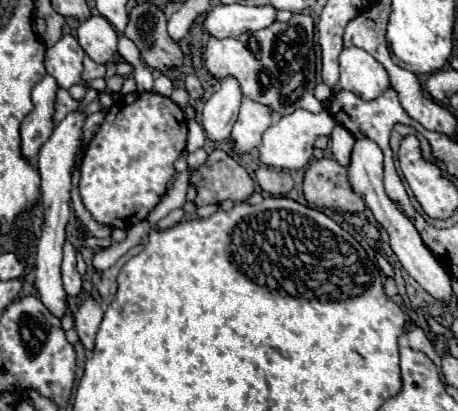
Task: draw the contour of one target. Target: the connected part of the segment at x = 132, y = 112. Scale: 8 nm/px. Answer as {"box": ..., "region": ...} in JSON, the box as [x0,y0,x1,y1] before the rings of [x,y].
{"box":[80,93,186,229],"region":[[[132,93],[116,101],[92,137],[82,161],[80,195],[86,211],[100,225],[118,229],[144,221],[176,175],[174,161],[186,149],[186,133],[184,111],[168,97]]]}

